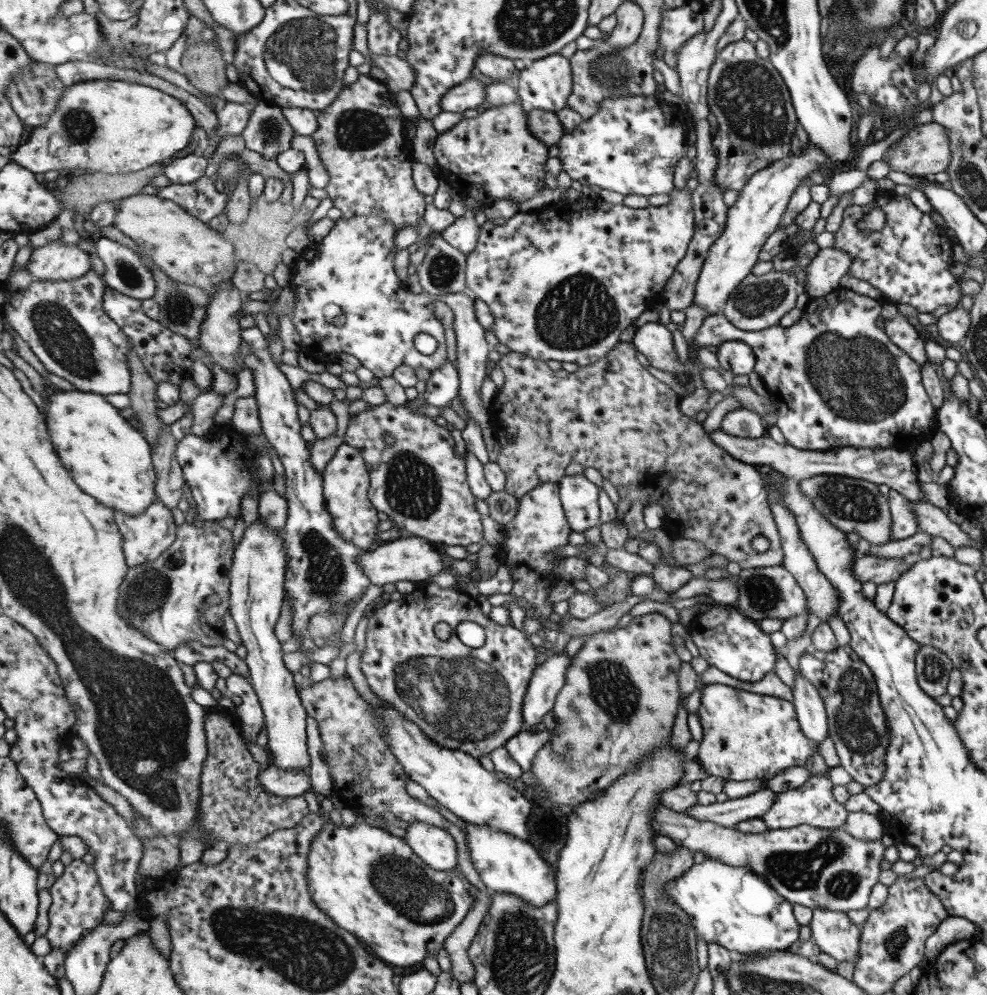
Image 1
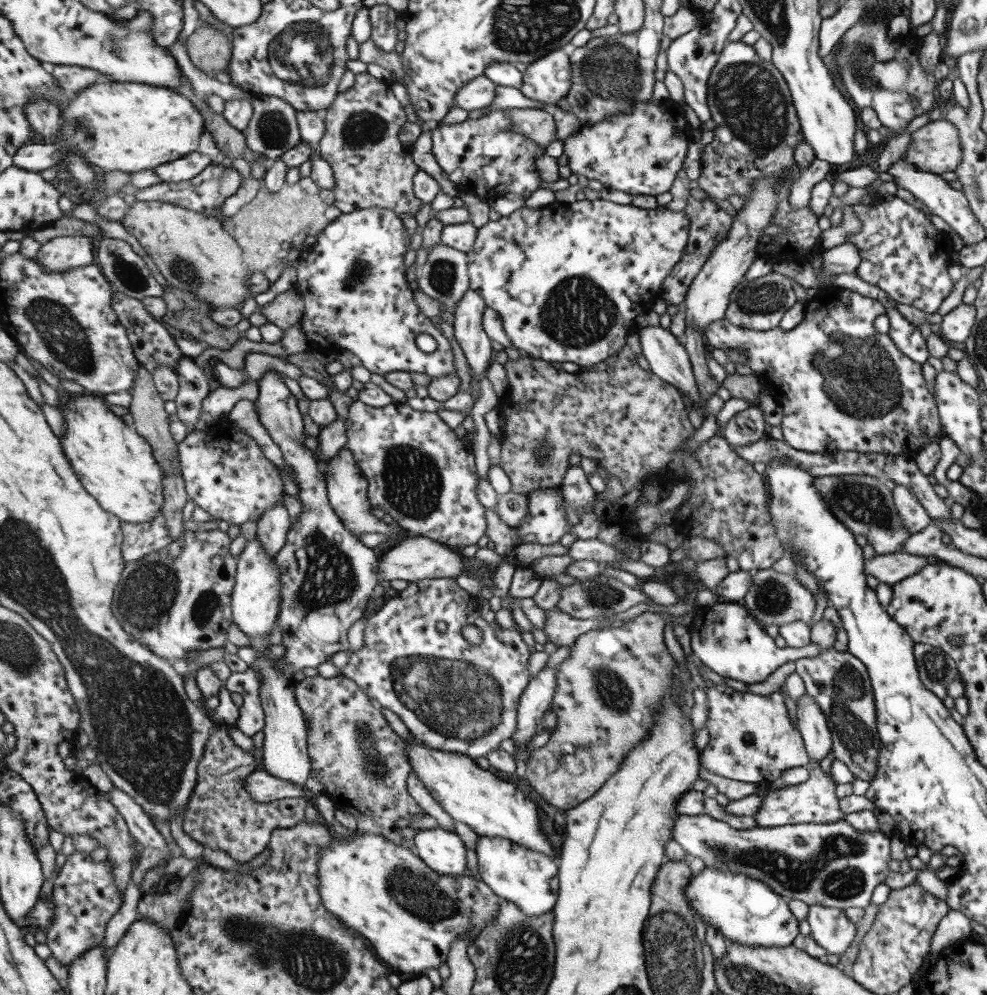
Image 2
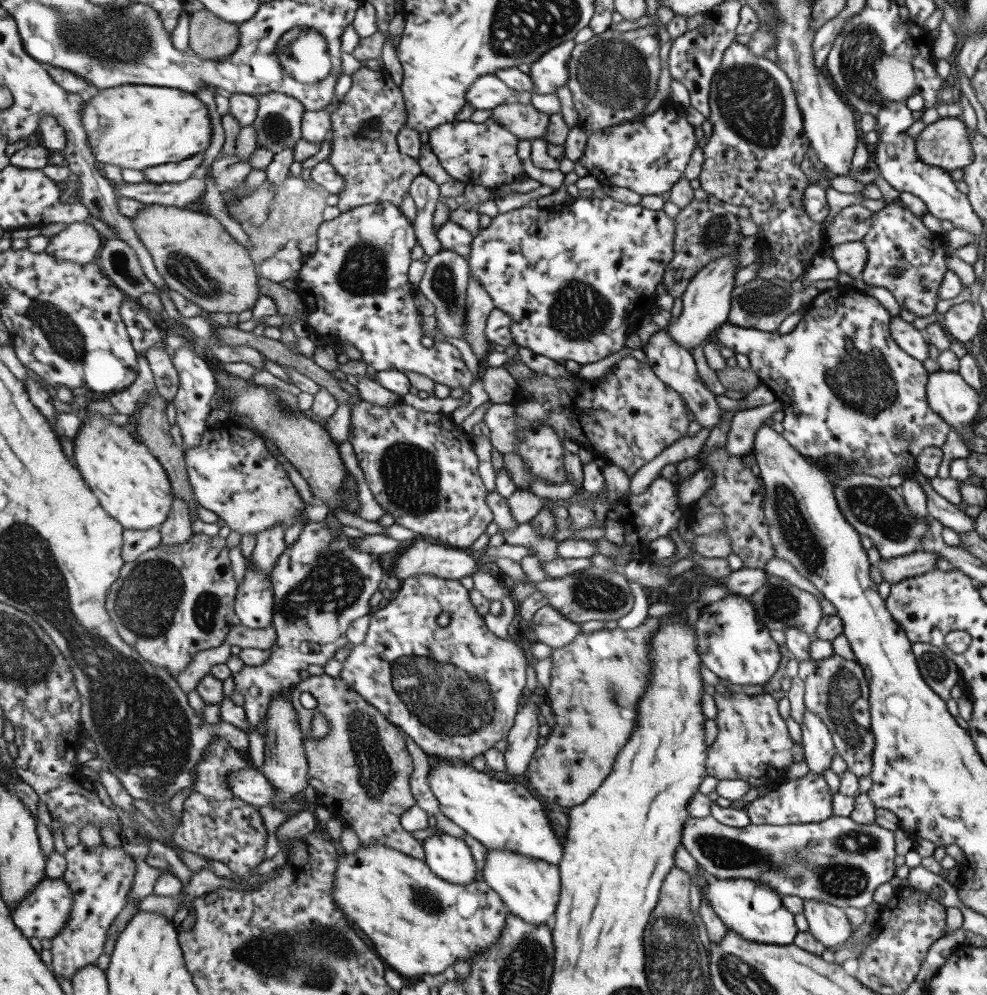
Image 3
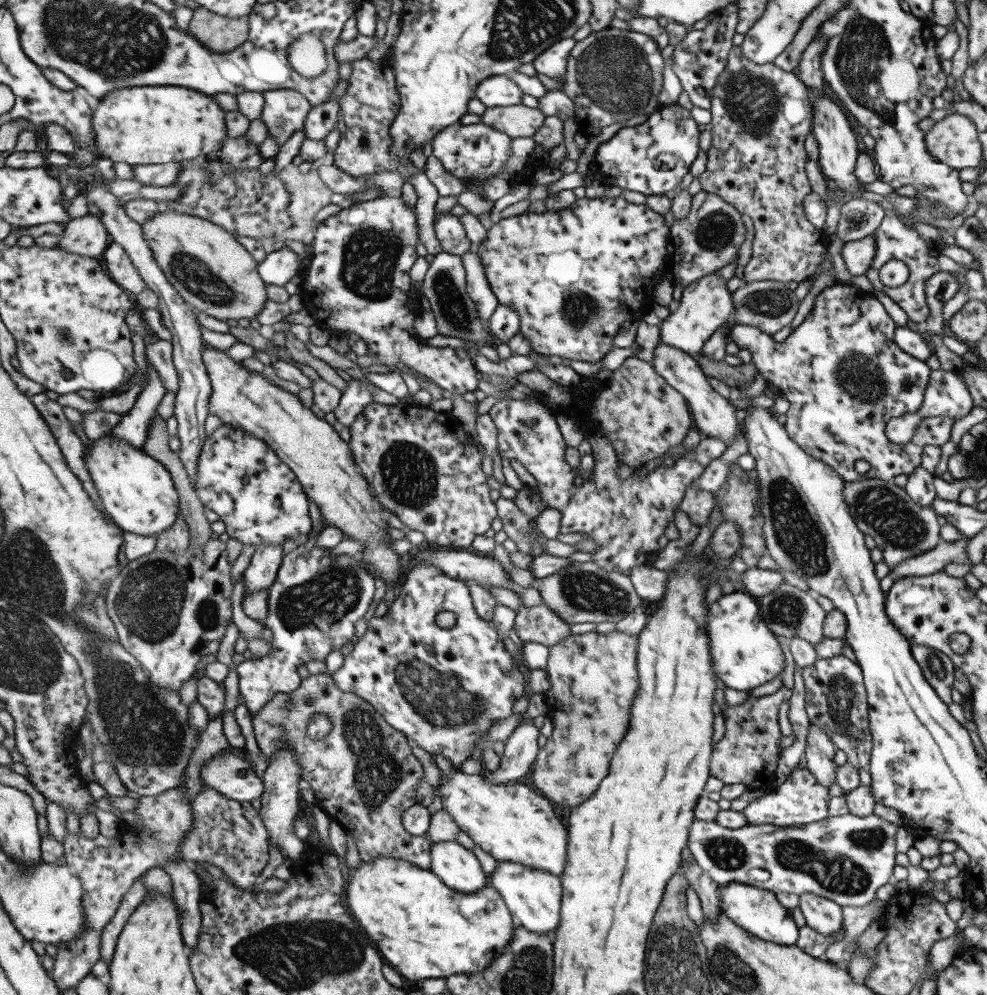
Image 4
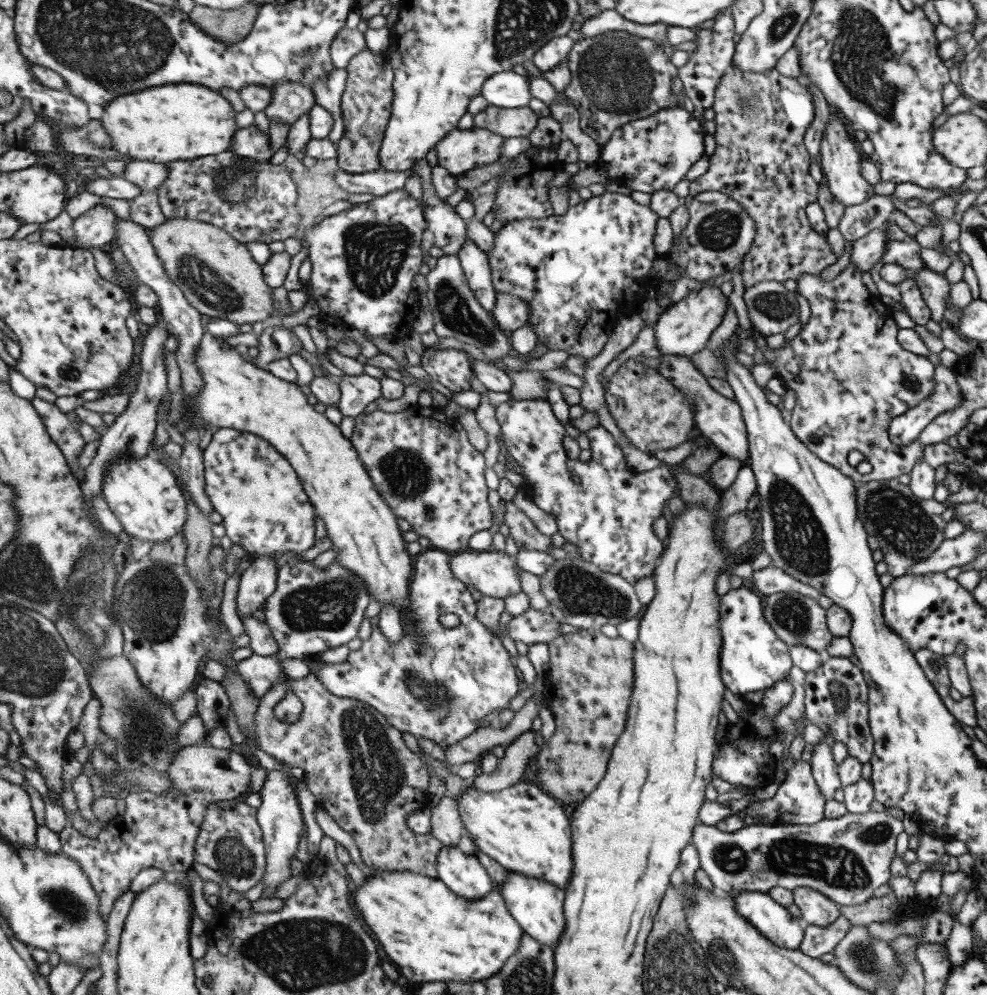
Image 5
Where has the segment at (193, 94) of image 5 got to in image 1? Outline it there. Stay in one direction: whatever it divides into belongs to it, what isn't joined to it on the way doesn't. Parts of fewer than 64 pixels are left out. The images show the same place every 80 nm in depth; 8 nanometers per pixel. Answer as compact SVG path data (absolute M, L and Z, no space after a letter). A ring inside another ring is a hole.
M90 80L82 83L75 83L70 87L65 86L63 94L58 98L54 113L51 115L51 120L41 126L41 128L33 128L31 136L26 143L20 144L16 149L13 149L11 155L15 162L21 166L28 168L31 172L49 172L49 170L58 170L64 175L74 175L76 173L97 173L104 172L109 174L127 174L136 173L143 169L148 169L150 166L158 165L163 161L175 157L180 150L187 149L193 141L194 129L197 128L198 122L196 116L192 114L186 103L181 102L181 99L175 98L172 94L165 94L157 87L145 86L144 83L132 83L119 80Z

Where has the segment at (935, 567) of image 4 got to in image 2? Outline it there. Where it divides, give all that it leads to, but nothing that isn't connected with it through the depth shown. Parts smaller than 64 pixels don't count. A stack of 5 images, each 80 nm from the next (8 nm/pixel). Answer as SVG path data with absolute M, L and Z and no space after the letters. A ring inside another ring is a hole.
M907 553L875 554L864 560L864 574L871 574L879 583L895 584L927 565L925 556Z

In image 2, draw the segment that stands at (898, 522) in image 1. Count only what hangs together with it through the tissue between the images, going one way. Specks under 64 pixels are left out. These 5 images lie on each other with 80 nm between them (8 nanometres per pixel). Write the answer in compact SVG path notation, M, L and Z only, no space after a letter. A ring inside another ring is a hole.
M897 486L891 490L893 495L893 505L895 505L896 515L903 522L903 528L907 533L915 534L925 526L931 524L927 512L919 505L917 499L905 489L905 486Z

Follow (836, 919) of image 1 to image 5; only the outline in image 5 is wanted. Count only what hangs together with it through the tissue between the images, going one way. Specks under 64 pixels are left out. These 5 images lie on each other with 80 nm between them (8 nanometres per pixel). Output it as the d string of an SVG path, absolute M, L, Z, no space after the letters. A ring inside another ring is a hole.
M799 887L791 892L792 903L799 908L802 924L825 928L840 915L838 905L816 890Z

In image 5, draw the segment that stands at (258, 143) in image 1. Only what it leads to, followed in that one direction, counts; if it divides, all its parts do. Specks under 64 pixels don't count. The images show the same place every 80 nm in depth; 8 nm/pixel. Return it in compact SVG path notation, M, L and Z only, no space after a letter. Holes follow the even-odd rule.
M290 80L273 89L273 98L265 110L273 121L293 126L299 121L299 116L310 112L318 103L315 92L300 82Z

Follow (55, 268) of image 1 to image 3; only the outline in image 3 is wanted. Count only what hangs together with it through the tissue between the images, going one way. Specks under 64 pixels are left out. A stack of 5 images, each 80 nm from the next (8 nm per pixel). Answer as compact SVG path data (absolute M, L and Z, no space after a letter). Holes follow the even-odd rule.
M73 222L51 237L45 251L60 260L85 265L97 261L104 242L105 237L91 222Z

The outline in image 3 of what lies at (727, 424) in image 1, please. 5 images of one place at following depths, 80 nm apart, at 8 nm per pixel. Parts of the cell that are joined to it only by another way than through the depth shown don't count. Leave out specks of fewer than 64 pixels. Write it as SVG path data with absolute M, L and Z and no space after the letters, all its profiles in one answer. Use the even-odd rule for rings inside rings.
M779 401L751 408L751 410L741 410L731 417L731 422L726 432L724 447L731 456L743 456L752 448L754 436L757 429L768 422L772 412L781 408Z

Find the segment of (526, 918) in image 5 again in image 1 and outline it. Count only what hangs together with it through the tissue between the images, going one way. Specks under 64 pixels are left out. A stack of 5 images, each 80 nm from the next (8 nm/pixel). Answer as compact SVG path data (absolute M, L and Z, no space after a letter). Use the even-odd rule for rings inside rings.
M465 822L468 847L472 861L479 871L481 880L491 892L502 892L523 897L535 906L543 906L556 896L556 875L540 858L537 849L529 841L514 834L495 830L489 825Z

